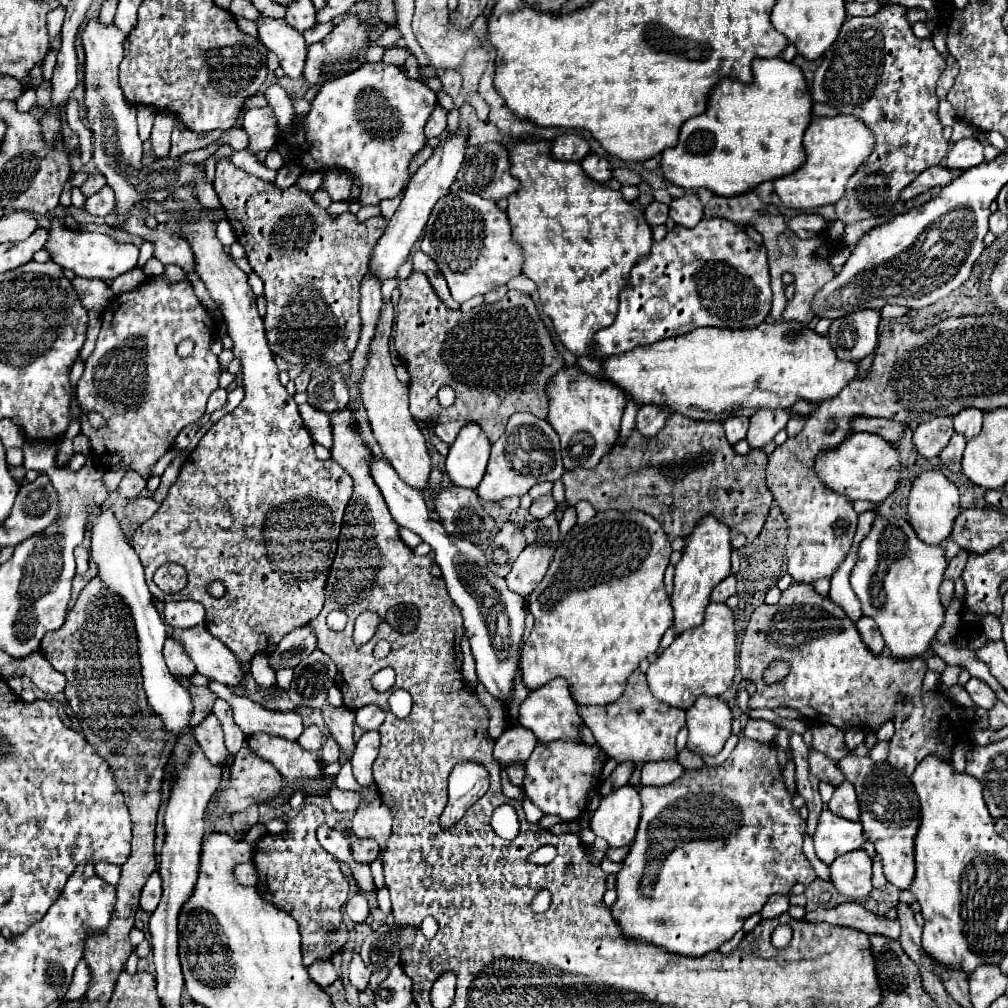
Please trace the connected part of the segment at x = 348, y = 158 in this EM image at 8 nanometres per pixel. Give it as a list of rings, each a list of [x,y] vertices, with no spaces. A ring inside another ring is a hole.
[[[363,63],[355,73],[327,81],[311,101],[311,109],[303,117],[295,117],[295,123],[287,129],[277,125],[277,141],[285,145],[291,159],[303,171],[327,171],[343,169],[359,179],[361,195],[359,205],[379,205],[383,199],[397,197],[409,181],[409,165],[413,157],[423,149],[425,135],[423,127],[437,105],[437,95],[421,81],[411,79],[403,69],[385,63]]]

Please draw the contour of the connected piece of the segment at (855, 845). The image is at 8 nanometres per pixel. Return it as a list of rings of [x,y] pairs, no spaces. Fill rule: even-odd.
[[[825,809],[819,817],[817,829],[813,833],[815,853],[823,863],[831,863],[835,857],[863,847],[865,837],[861,823],[847,821]]]

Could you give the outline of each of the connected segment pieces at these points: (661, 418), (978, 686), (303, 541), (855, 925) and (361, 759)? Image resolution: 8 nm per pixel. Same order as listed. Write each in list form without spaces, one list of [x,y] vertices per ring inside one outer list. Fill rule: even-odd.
[[[643,405],[637,413],[637,429],[647,435],[647,437],[653,437],[663,425],[665,425],[665,419],[671,415],[671,409],[667,407],[661,407],[661,405]]]
[[[969,679],[969,683],[965,685],[965,689],[967,689],[967,693],[969,693],[969,697],[971,697],[971,701],[977,705],[977,707],[981,707],[981,709],[993,709],[995,705],[997,705],[997,693],[987,685],[987,683],[983,683],[983,681],[979,681],[979,679]]]
[[[183,215],[181,223],[185,225],[183,235],[195,251],[195,271],[219,307],[227,323],[227,335],[233,341],[233,353],[243,365],[245,399],[201,437],[159,511],[135,529],[131,547],[145,567],[145,581],[157,601],[195,599],[203,603],[207,609],[205,625],[211,635],[225,643],[239,661],[251,661],[255,653],[273,651],[291,629],[303,627],[319,615],[325,601],[323,587],[327,571],[337,551],[343,513],[353,497],[353,481],[341,465],[315,457],[313,439],[299,417],[297,403],[279,383],[279,369],[265,339],[263,319],[257,313],[255,295],[247,285],[247,273],[223,251],[211,219]],[[165,563],[185,567],[189,581],[181,593],[163,593],[153,583],[155,571]],[[213,581],[225,585],[223,597],[209,593]]]
[[[841,903],[833,909],[815,909],[815,911],[809,911],[805,915],[807,921],[811,923],[819,923],[819,921],[825,921],[825,923],[831,923],[831,925],[841,925],[841,927],[851,927],[851,929],[859,929],[859,931],[865,931],[865,933],[883,933],[891,939],[899,939],[899,933],[901,933],[901,925],[899,925],[899,919],[881,919],[879,915],[873,915],[869,913],[865,907],[861,907],[859,903]]]
[[[367,731],[363,733],[363,737],[357,741],[353,757],[351,757],[351,765],[353,765],[353,775],[355,781],[363,787],[363,785],[373,785],[373,773],[371,773],[371,765],[377,757],[379,751],[379,733],[377,731]]]

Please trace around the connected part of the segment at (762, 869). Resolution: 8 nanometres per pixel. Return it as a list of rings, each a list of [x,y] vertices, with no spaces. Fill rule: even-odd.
[[[741,737],[739,745],[735,747],[731,757],[723,765],[719,765],[719,767],[707,767],[705,765],[701,771],[685,771],[683,777],[675,779],[669,785],[645,787],[639,793],[641,793],[641,803],[643,803],[641,823],[639,823],[639,829],[637,829],[635,841],[633,841],[633,845],[631,845],[631,849],[629,849],[625,861],[623,861],[623,867],[621,867],[619,875],[617,875],[617,885],[615,885],[617,901],[611,905],[611,915],[617,919],[617,925],[621,927],[623,935],[631,941],[655,945],[655,947],[667,949],[669,953],[675,953],[675,955],[703,957],[711,951],[717,951],[723,943],[727,943],[743,927],[743,921],[749,915],[759,913],[761,907],[765,905],[765,901],[769,899],[769,895],[775,895],[775,893],[789,895],[791,887],[795,883],[809,885],[817,877],[811,863],[803,855],[805,821],[801,819],[799,811],[795,811],[793,805],[791,805],[791,795],[785,789],[783,775],[781,775],[777,757],[775,757],[775,745],[757,743],[757,741],[751,741],[747,737]]]

